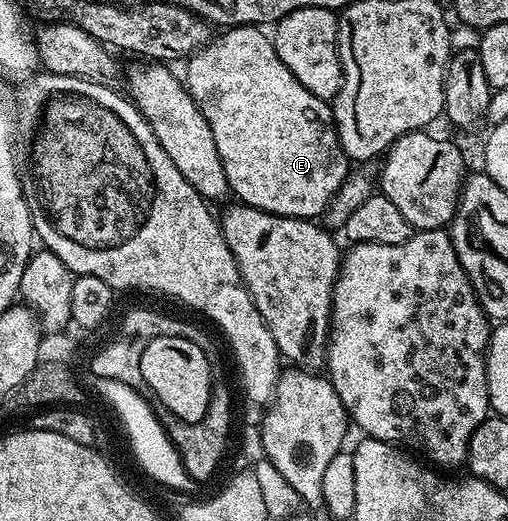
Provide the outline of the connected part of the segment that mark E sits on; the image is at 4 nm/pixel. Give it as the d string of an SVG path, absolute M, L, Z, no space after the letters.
M233 25L222 30L211 40L186 58L187 94L197 103L201 115L213 131L213 143L217 143L217 155L221 155L221 167L225 167L225 179L231 193L242 204L252 205L275 213L279 217L305 217L319 219L327 205L339 193L339 188L349 174L349 158L341 147L335 130L335 114L328 102L313 95L281 63L274 40L267 37L257 25Z

